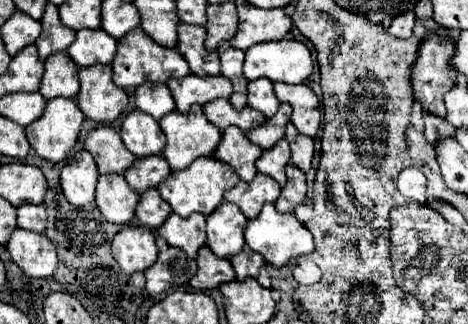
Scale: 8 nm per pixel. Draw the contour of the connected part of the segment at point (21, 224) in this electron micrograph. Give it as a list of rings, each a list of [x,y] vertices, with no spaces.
[[[22,204],[18,206],[18,228],[32,230],[32,232],[44,232],[46,230],[46,208],[42,204]]]

